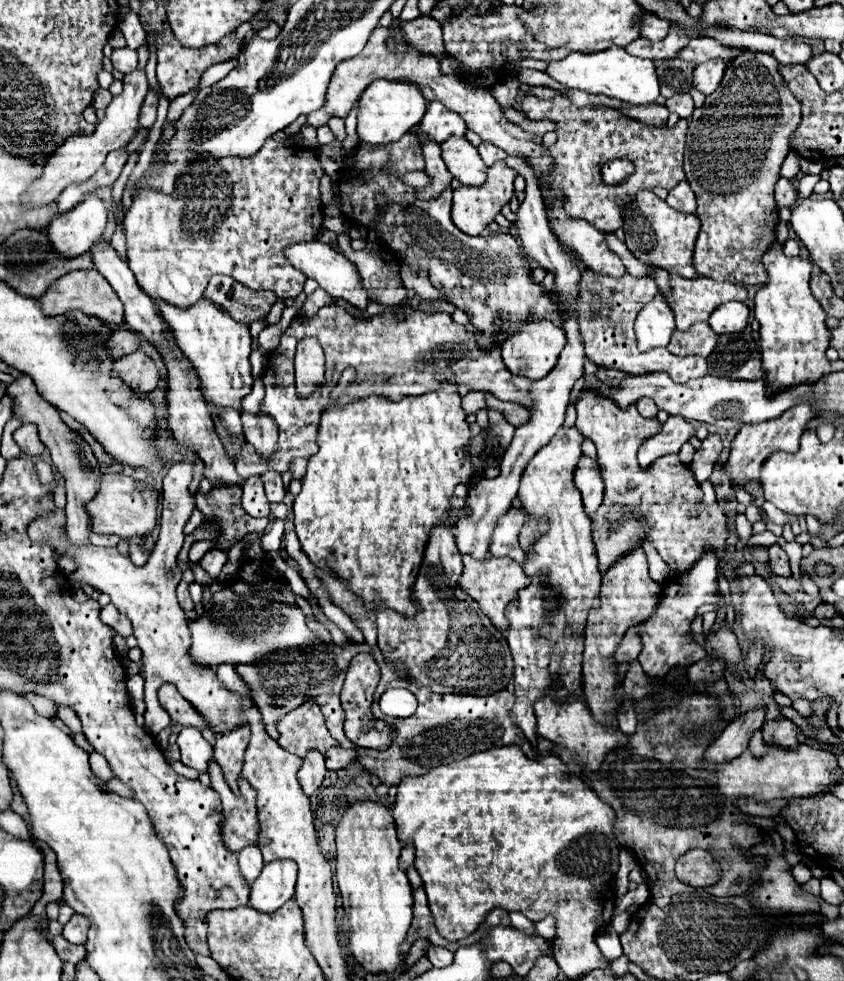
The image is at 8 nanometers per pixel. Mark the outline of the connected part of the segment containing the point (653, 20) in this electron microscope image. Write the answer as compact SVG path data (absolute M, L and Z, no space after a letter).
M643 16L643 20L641 20L641 36L643 38L649 38L649 40L661 40L661 38L665 38L667 36L667 32L669 32L669 28L671 28L671 24L669 24L669 20L661 20L659 16Z

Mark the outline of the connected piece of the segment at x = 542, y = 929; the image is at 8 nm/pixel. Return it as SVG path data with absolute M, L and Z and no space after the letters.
M548 915L543 920L535 922L535 930L539 932L541 936L545 936L547 940L553 940L553 936L556 934L556 921L552 915Z

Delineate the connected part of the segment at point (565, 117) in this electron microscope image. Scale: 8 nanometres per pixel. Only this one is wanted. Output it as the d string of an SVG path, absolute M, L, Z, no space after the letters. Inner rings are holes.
M523 94L519 98L521 112L531 120L549 118L555 122L557 142L549 146L549 156L553 158L551 172L541 178L541 192L545 204L551 206L551 194L563 192L563 210L569 218L587 220L601 232L615 232L623 226L621 204L631 200L641 188L663 186L671 190L683 178L683 150L687 120L681 118L675 126L653 128L631 120L623 112L607 106L585 106L577 108L565 96L557 94L551 100L537 98L533 94ZM611 158L629 158L635 164L635 174L629 176L621 186L607 186L601 180L601 164Z

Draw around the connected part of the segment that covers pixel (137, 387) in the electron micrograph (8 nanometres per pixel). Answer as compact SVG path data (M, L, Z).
M141 350L131 352L129 356L123 356L121 360L115 360L113 370L119 374L119 378L125 380L127 386L131 386L135 392L151 392L161 382L159 368L155 362Z

